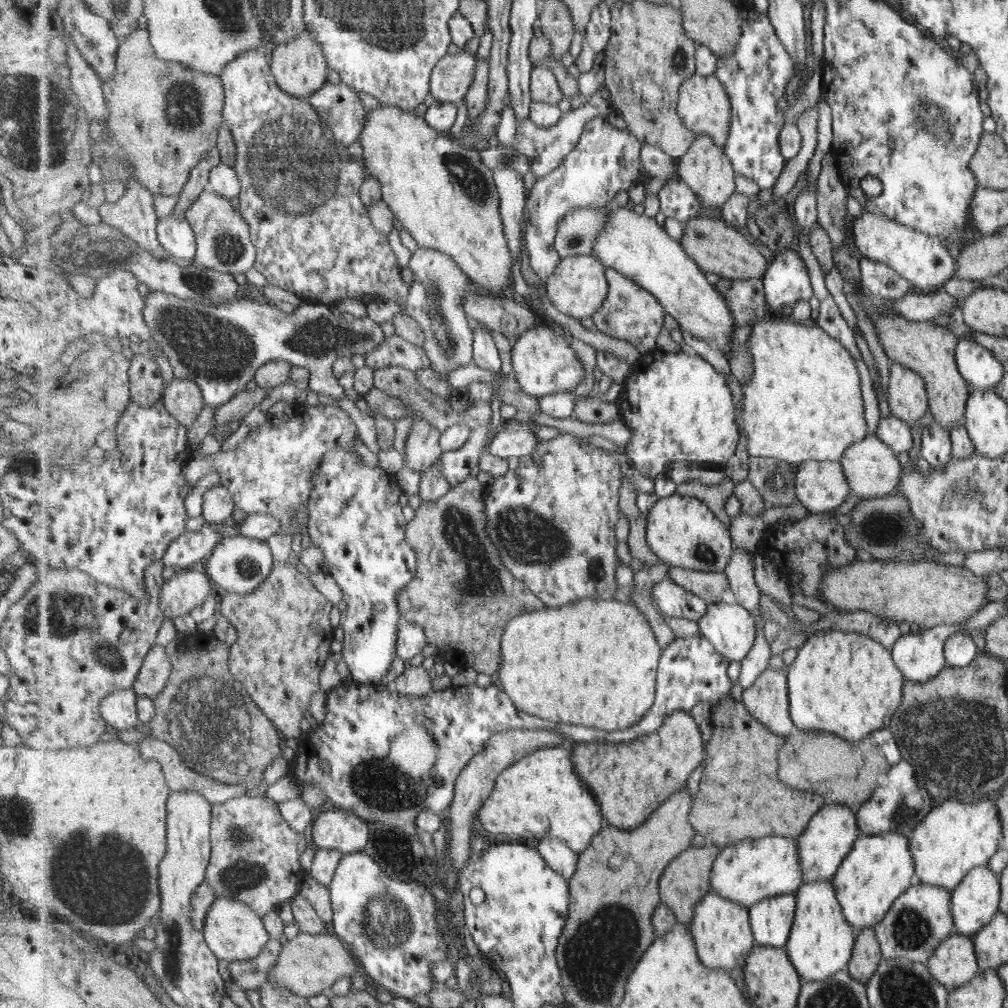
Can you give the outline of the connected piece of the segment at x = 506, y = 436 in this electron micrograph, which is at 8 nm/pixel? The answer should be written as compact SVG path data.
M523 422L523 425L511 423L493 438L490 443L490 452L503 459L511 458L511 456L518 458L529 456L541 443L537 440L535 431L532 423Z

